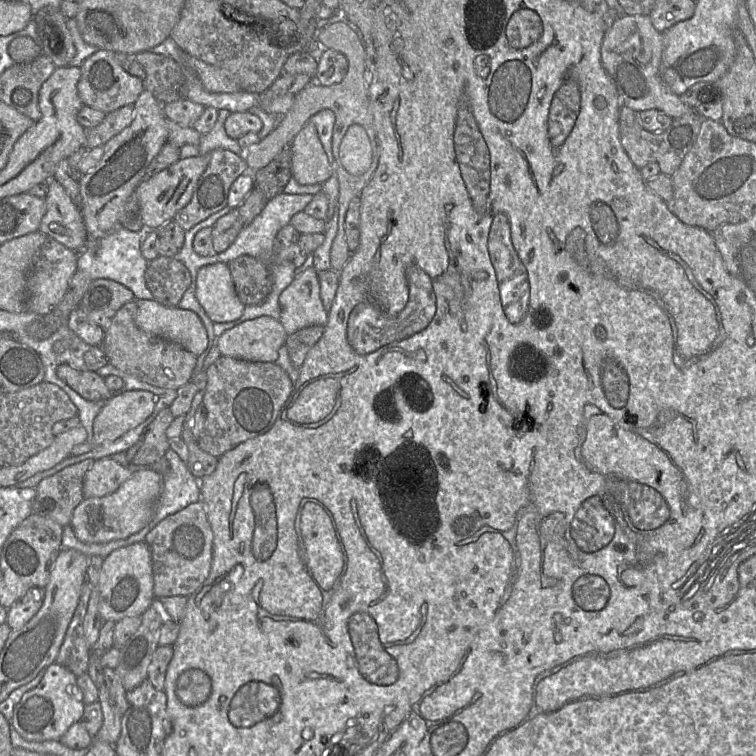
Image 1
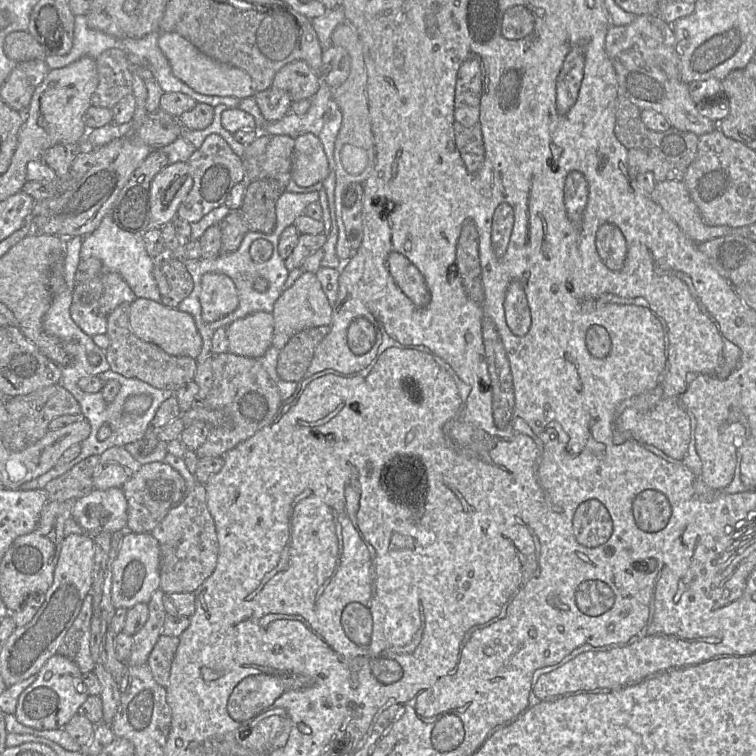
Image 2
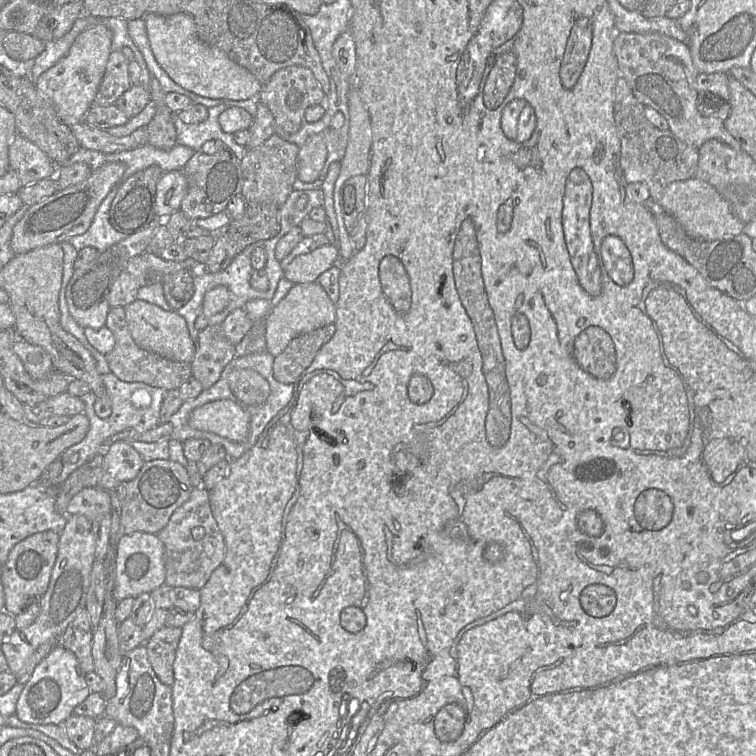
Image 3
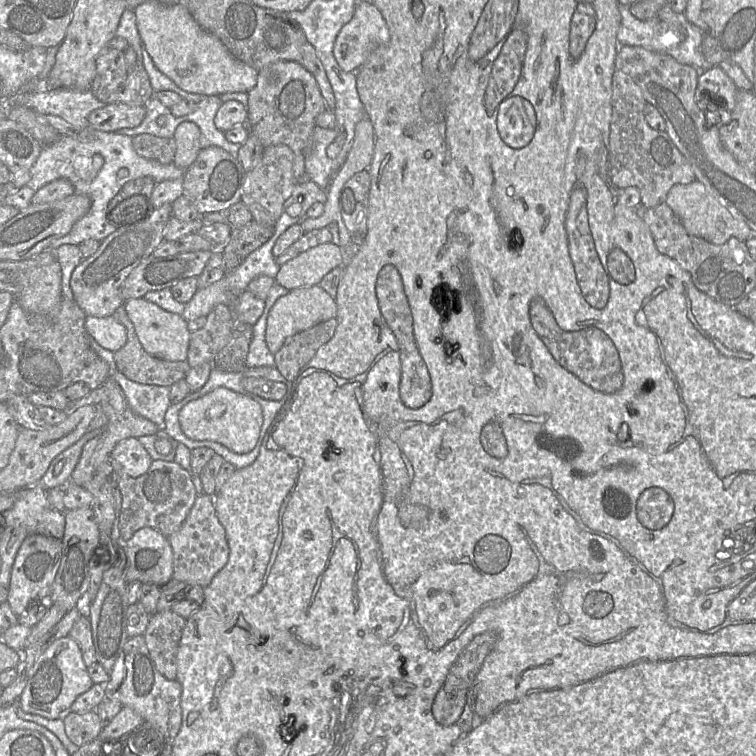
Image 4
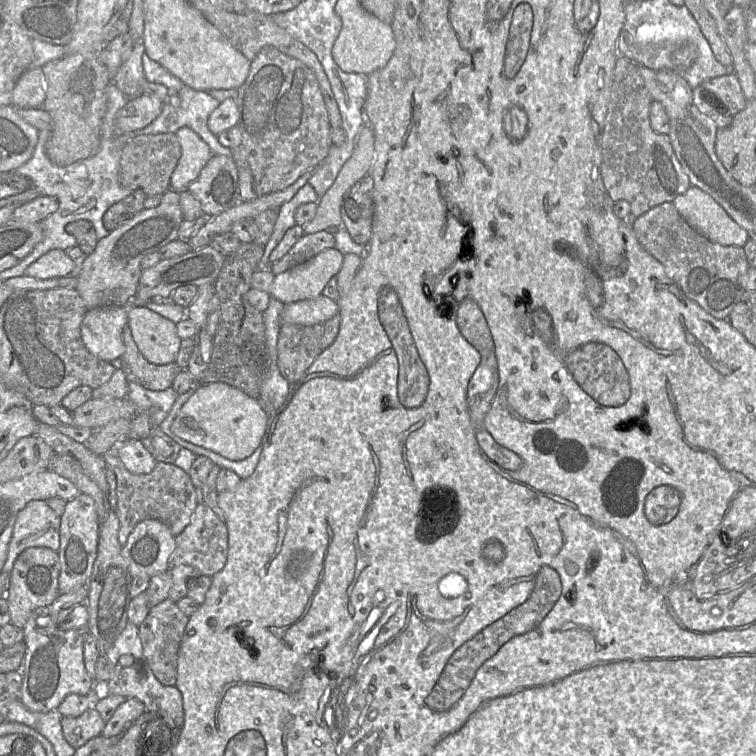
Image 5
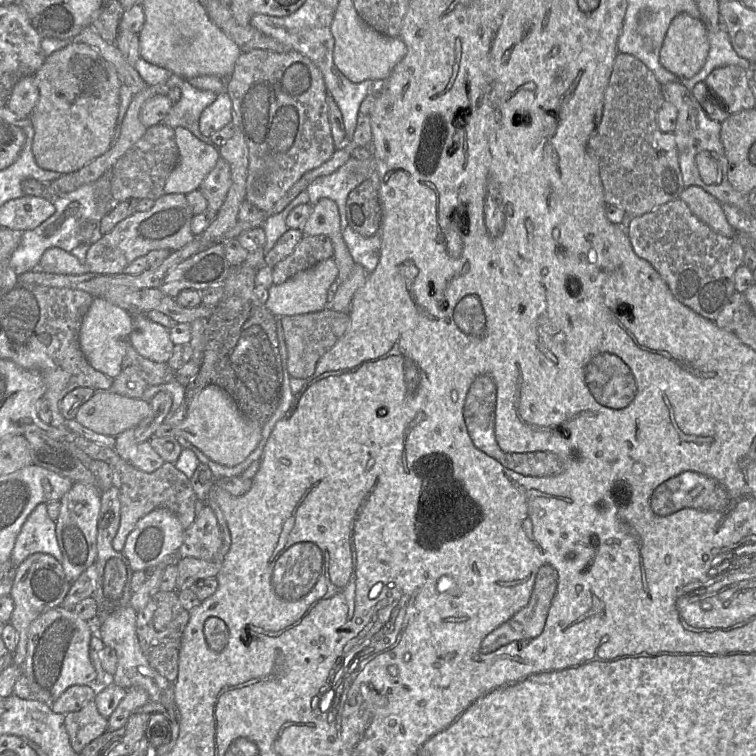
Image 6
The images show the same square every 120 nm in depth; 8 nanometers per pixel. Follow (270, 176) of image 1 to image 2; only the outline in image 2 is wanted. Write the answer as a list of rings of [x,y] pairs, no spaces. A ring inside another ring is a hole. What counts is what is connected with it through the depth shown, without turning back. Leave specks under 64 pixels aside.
[[[264,178],[248,183],[244,201],[237,210],[248,231],[272,233],[276,226],[276,202],[286,191],[278,181]]]

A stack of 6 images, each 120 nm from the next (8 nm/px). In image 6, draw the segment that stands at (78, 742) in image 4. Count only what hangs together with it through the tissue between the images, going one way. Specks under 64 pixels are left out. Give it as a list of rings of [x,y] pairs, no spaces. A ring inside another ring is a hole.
[[[92,700],[81,710],[65,714],[64,725],[73,750],[79,754],[86,745],[107,731],[108,720],[99,713]]]

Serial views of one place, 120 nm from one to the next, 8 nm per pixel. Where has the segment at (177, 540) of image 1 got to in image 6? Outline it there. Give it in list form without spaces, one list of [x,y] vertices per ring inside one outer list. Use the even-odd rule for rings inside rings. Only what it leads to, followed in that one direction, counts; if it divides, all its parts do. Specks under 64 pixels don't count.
[[[206,504],[195,521],[184,530],[182,545],[176,552],[180,558],[211,560],[221,547],[222,538],[217,518]]]

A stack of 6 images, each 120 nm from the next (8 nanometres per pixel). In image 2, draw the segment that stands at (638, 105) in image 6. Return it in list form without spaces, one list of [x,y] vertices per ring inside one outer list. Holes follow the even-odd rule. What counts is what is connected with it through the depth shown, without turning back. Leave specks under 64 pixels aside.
[[[618,95],[614,132],[619,142],[627,149],[630,173],[637,176],[650,171],[656,183],[666,180],[683,180],[687,168],[696,157],[699,136],[672,126],[663,132],[650,130],[643,123],[640,112],[641,110],[628,98]]]

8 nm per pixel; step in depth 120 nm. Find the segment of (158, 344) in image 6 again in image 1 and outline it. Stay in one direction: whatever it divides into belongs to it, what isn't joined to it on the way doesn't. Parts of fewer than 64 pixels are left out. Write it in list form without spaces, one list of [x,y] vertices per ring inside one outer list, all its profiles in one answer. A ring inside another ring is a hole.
[[[154,299],[136,300],[136,325],[144,332],[180,344],[184,349],[197,357],[206,349],[208,336],[199,316],[191,311],[179,307],[167,307]]]

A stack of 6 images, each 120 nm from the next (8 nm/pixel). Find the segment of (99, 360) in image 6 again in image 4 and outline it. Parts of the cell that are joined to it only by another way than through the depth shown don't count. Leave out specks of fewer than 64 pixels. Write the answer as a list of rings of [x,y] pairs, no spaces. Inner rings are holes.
[[[87,316],[85,321],[87,333],[103,348],[116,352],[126,344],[126,329],[113,316]]]

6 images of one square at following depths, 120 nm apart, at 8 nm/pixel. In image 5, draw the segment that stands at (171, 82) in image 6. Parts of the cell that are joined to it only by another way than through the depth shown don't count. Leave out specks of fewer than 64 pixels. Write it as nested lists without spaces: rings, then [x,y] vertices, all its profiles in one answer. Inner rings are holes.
[[[187,85],[177,91],[177,95],[181,99],[178,108],[165,102],[160,115],[151,124],[140,130],[121,134],[129,134],[131,139],[139,135],[176,133],[182,127],[189,127],[209,146],[213,156],[231,157],[231,149],[221,145],[207,125],[210,114],[221,102],[205,91],[195,90]]]

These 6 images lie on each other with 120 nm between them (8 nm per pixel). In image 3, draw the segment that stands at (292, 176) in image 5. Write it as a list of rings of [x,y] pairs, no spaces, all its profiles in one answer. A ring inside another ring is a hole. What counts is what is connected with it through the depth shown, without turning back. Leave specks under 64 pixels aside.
[[[292,65],[279,69],[271,76],[262,86],[258,100],[271,111],[275,121],[275,134],[281,137],[281,134],[296,133],[306,122],[304,118],[306,110],[314,105],[324,105],[326,94],[310,69]]]

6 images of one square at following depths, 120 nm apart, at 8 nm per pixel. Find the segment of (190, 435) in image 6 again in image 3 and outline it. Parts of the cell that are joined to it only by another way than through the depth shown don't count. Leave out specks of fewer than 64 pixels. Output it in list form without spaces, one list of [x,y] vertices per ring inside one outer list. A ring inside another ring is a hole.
[[[221,399],[193,409],[188,423],[193,429],[212,432],[234,442],[242,442],[249,433],[250,414],[239,402]]]

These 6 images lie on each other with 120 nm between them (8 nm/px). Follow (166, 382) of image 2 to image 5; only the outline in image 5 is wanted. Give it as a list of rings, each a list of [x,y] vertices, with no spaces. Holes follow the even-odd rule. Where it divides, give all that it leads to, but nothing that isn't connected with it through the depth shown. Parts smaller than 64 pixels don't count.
[[[126,325],[122,333],[125,351],[122,354],[121,369],[127,381],[137,383],[152,391],[162,391],[172,386],[181,368],[175,363],[156,365],[147,361],[139,351],[130,328]]]

